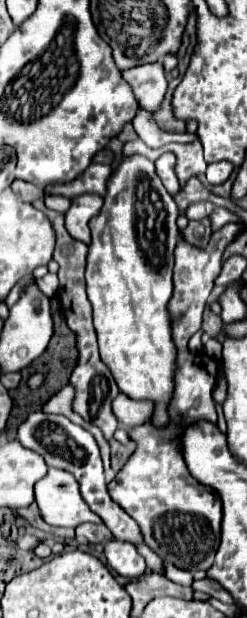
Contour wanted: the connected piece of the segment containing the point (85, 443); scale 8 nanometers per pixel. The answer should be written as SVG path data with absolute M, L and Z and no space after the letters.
M37 411L37 413L31 413L21 423L17 437L19 437L23 447L39 453L49 467L65 469L65 471L75 475L75 479L79 481L79 489L81 489L83 499L103 519L103 523L111 529L113 537L117 537L119 541L133 543L133 545L143 543L143 535L141 535L137 521L133 521L107 493L107 483L105 483L105 477L103 477L103 463L101 463L99 447L97 447L97 441L93 439L93 435L89 431L85 431L81 425L71 423L63 415L45 415L45 413Z

